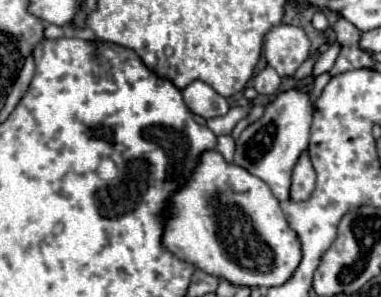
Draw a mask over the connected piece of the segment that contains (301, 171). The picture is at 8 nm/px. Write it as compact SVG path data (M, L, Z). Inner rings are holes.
M308 149L300 155L294 171L292 171L292 191L290 191L290 199L294 201L304 201L310 197L310 193L314 191L314 183L316 183L316 173L314 167L310 163L310 153Z

